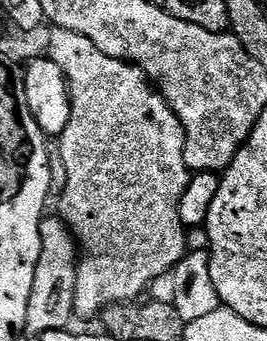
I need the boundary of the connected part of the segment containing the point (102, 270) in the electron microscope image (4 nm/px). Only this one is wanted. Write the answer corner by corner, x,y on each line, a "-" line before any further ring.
50,27
49,51
47,56
65,72
70,94
70,121
66,129
59,137
59,147
63,154
63,166
67,166
67,190
63,190
63,198
59,205
60,219
64,220
73,239
76,240
79,249
77,262
77,281
75,282
75,306
74,313
78,317
93,316
105,311
112,304
128,304
144,297
149,290
149,284
155,281
159,275
165,272
172,273
173,267
185,257
187,245
185,245
185,233
187,228
180,220
180,199
187,190
191,173
185,161
185,131
179,122
179,118
171,110
169,103
161,97
161,93
149,83
149,77
141,68
134,64
128,64
125,60
111,58
91,42
91,38
83,38
83,34
75,34
75,30
63,30

